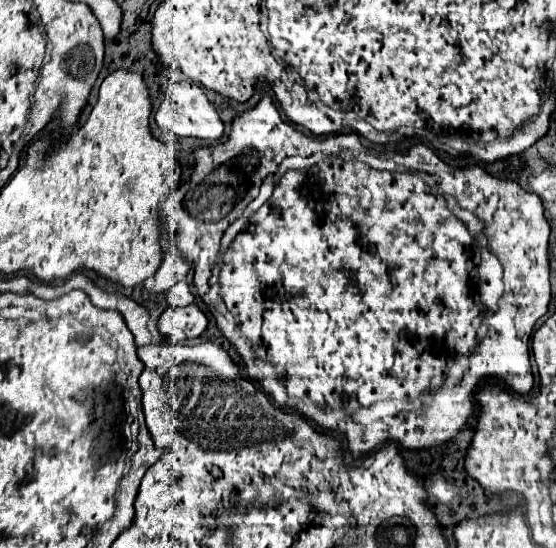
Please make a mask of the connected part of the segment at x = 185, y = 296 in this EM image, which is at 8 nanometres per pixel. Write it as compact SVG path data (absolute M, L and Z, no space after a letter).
M177 282L175 286L171 286L171 290L169 290L169 304L171 306L189 306L193 302L195 302L195 298L193 298L187 282Z

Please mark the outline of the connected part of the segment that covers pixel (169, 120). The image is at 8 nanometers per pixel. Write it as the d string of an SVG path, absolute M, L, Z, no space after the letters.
M173 82L167 88L167 96L165 96L161 108L157 110L155 120L163 130L169 130L177 136L191 136L191 138L199 138L199 140L219 140L225 132L225 126L223 126L217 110L213 108L213 104L207 100L203 90L195 82Z

